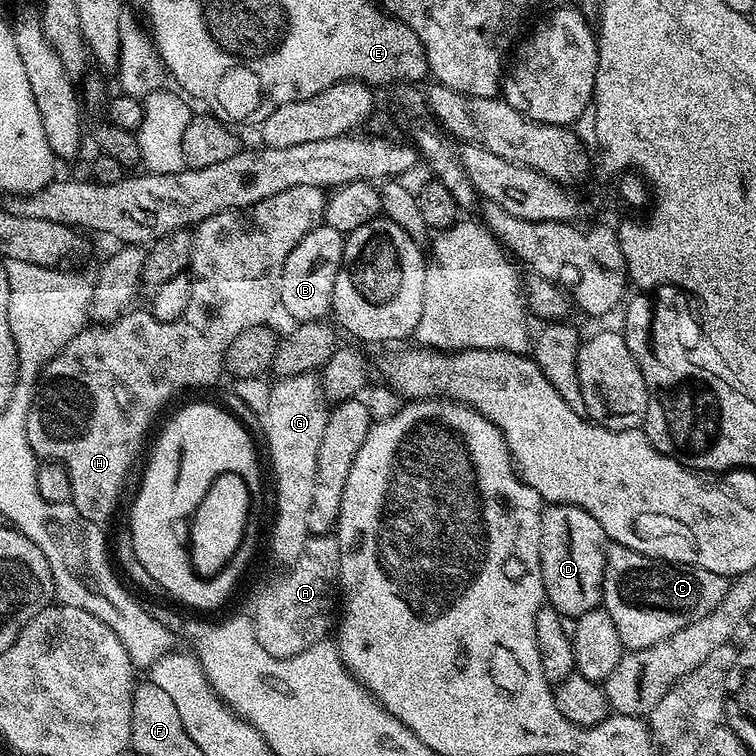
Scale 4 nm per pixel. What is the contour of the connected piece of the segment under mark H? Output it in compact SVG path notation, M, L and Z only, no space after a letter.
M290 186L290 190L282 190L280 194L274 194L270 198L262 198L253 208L241 208L222 214L214 214L210 218L203 220L201 224L195 225L192 232L192 263L190 265L190 275L192 278L192 293L190 294L190 306L186 306L186 314L169 324L158 324L147 322L148 324L124 324L125 322L113 322L110 324L96 324L95 326L84 327L78 335L70 338L66 346L44 367L44 373L36 385L36 393L32 399L32 404L28 407L28 417L26 418L26 438L34 450L37 458L45 461L57 460L70 474L70 490L72 499L70 503L76 507L78 514L90 522L103 525L104 520L108 520L116 512L116 507L120 504L120 495L124 492L124 483L128 480L128 471L132 468L132 463L136 460L136 455L140 452L140 447L144 444L144 435L148 432L148 427L156 420L156 415L168 404L168 399L175 392L180 392L183 388L204 388L207 384L215 382L222 376L224 369L224 355L244 330L250 327L267 325L272 316L272 311L277 311L280 303L280 287L282 286L282 266L286 266L286 258L290 258L290 250L310 234L310 230L319 228L324 219L324 201L326 199L325 189L318 186Z

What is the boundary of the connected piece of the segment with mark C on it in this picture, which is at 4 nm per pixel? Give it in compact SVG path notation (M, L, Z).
M609 543L604 549L604 598L602 606L614 618L614 627L618 630L618 638L622 638L625 649L654 646L654 642L662 642L662 638L670 638L682 630L682 626L690 626L690 622L698 622L698 618L706 618L718 602L728 593L729 577L719 576L710 570L702 570L693 564L669 564L666 560L655 560L652 556L644 556L638 550L630 550L621 544Z

